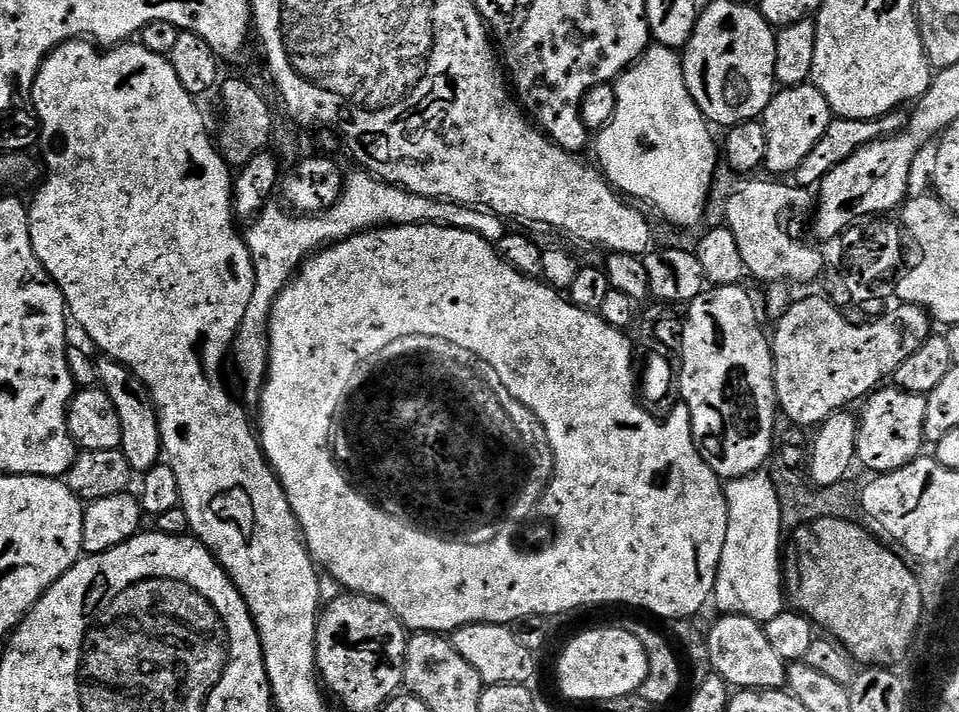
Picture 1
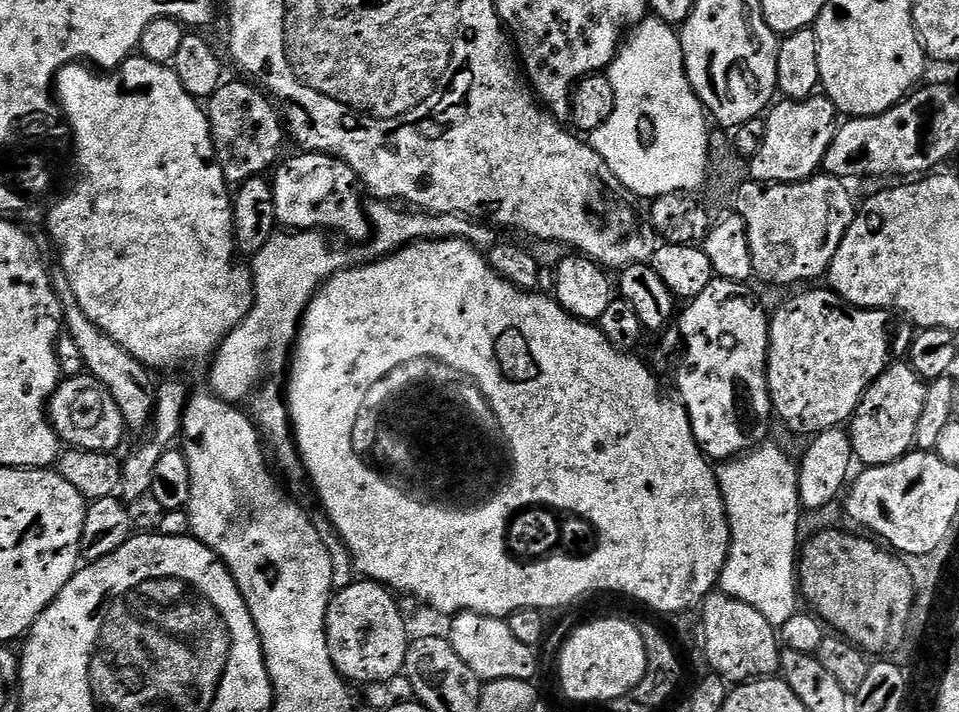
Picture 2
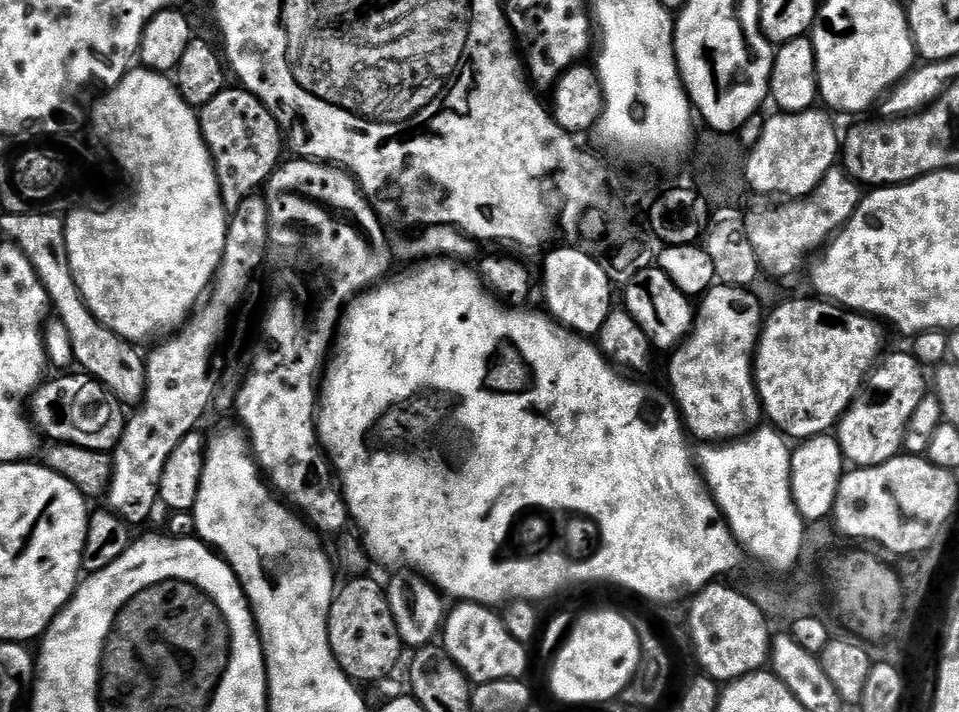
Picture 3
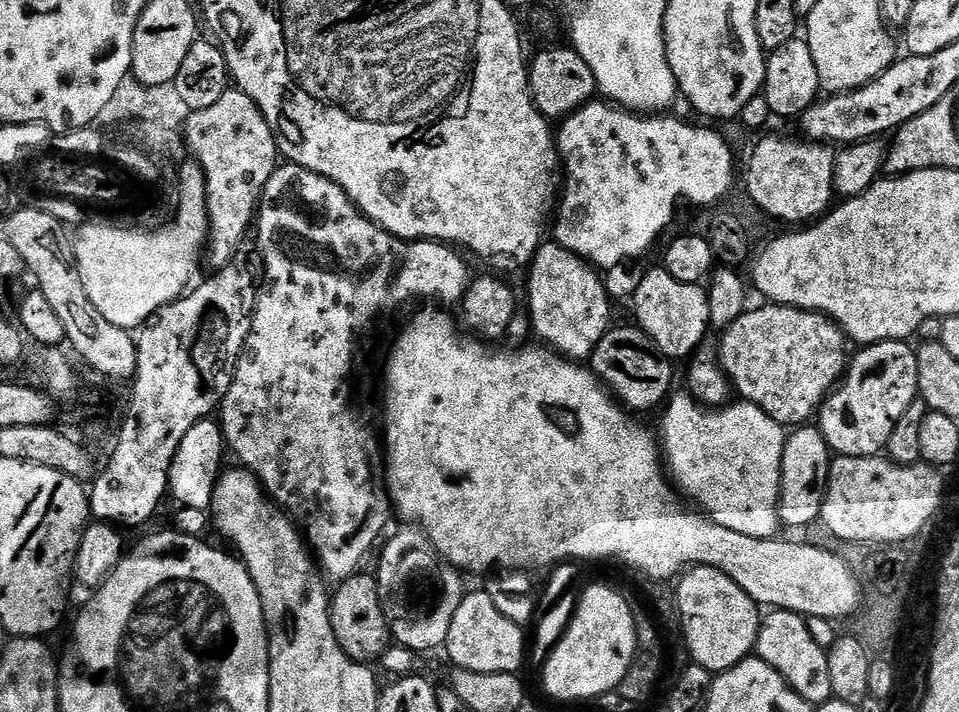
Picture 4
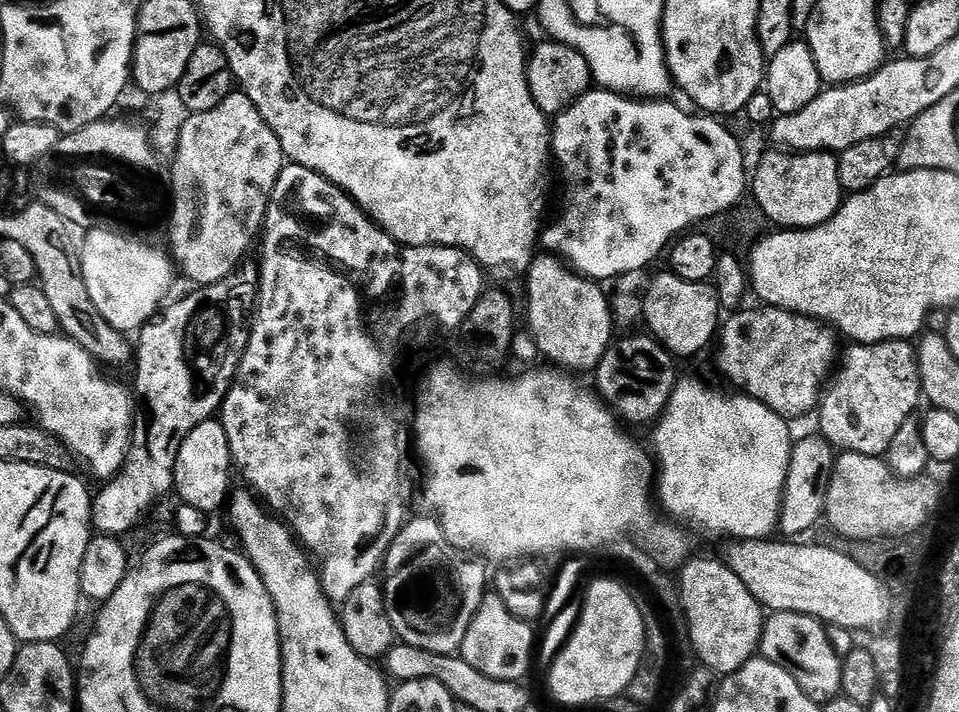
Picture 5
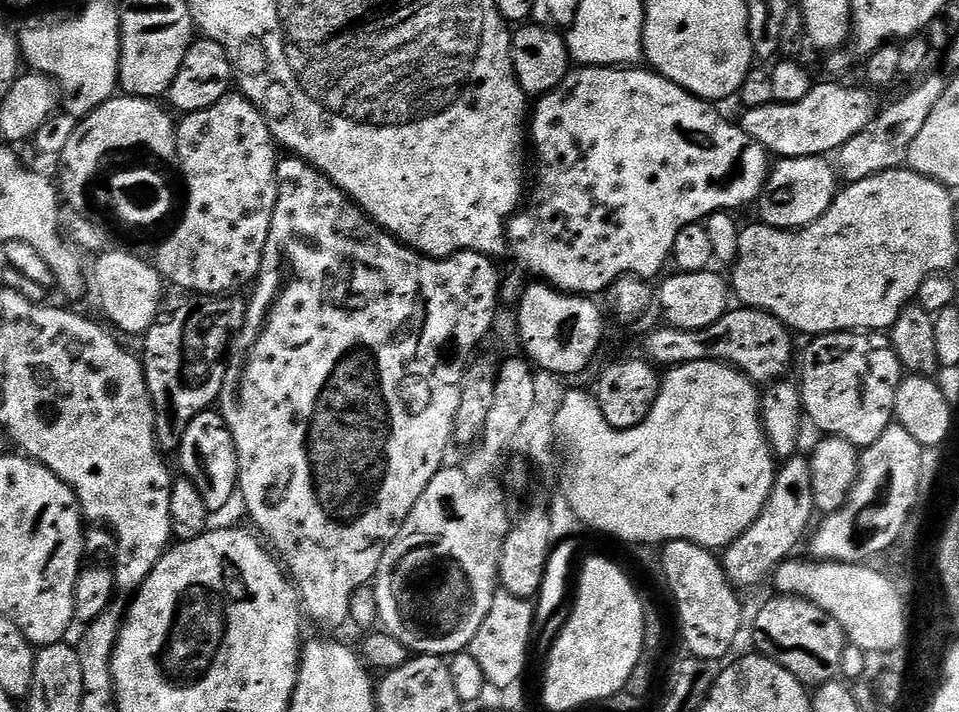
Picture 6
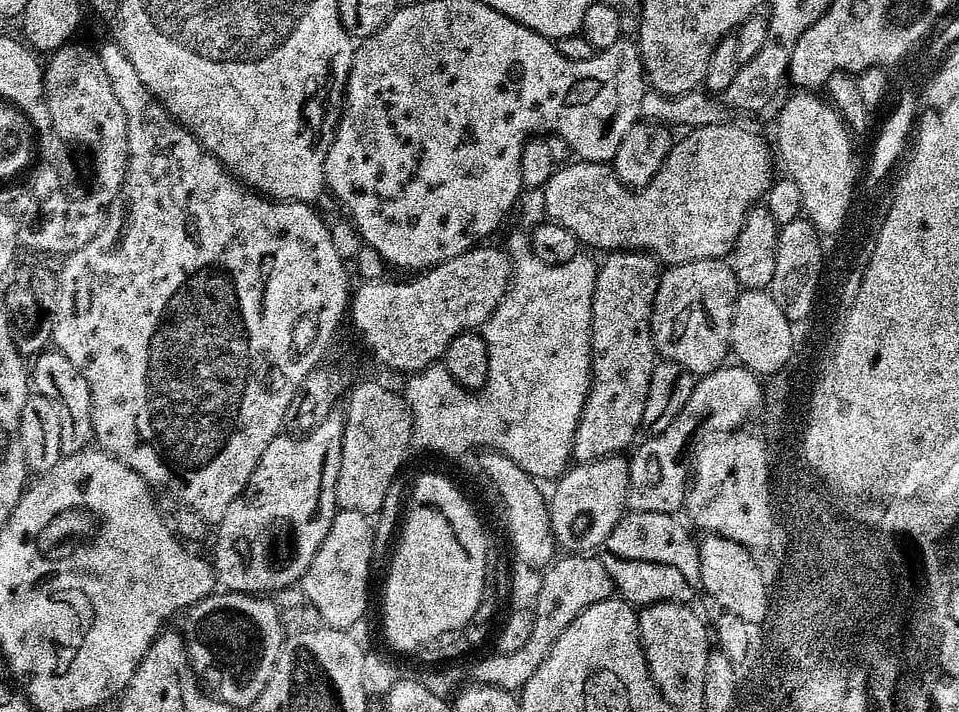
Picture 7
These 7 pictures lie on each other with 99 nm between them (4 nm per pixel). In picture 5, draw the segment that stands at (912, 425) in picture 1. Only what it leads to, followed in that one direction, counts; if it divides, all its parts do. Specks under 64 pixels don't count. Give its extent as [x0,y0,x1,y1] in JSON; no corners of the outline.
[818,340,922,457]

